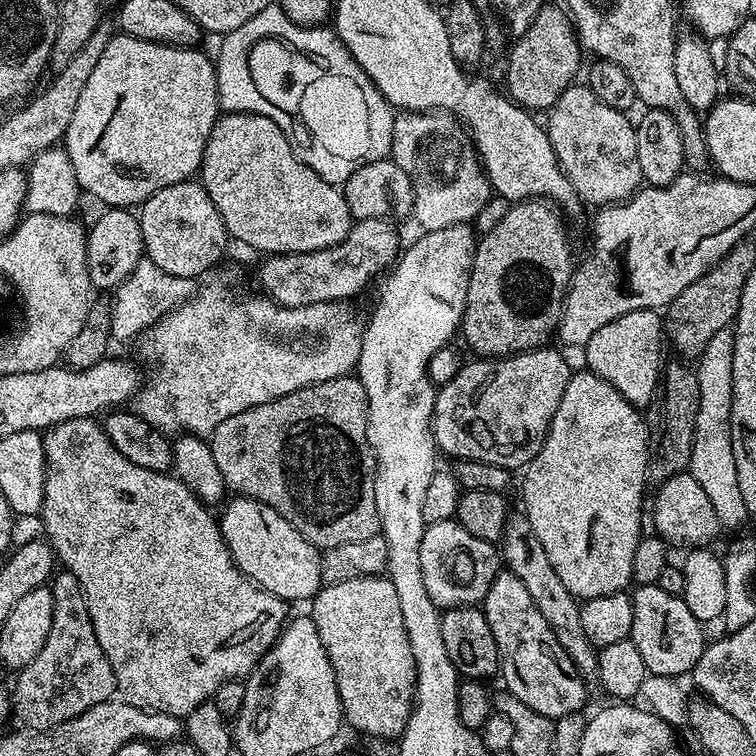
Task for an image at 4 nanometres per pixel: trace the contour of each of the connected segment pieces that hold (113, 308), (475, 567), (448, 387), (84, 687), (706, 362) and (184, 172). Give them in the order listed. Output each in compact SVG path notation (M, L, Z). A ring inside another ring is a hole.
M143 259L140 260L138 266L134 268L134 270L127 276L127 278L117 287L114 291L112 296L114 296L113 300L110 300L109 307L110 307L110 316L111 316L111 337L115 340L128 340L130 338L135 339L139 337L140 333L144 332L146 329L151 328L152 325L156 324L157 321L161 319L161 317L165 316L166 313L172 312L173 309L177 308L180 304L184 304L185 301L189 299L198 290L197 281L194 278L178 278L177 275L167 274L166 270L162 270L160 266L156 266L154 262L150 259Z
M455 519L425 527L420 557L426 594L430 594L441 610L479 605L502 568L502 556L497 545L474 538L474 534L456 523Z
M552 346L543 348L535 348L529 352L516 352L513 356L498 356L495 358L472 358L472 361L465 363L458 370L458 374L454 374L454 378L450 382L446 382L436 393L436 405L434 406L434 414L432 415L432 433L436 439L436 447L441 453L444 452L448 456L453 456L453 461L461 460L481 460L482 462L490 462L494 466L502 466L509 470L520 470L531 462L532 459L540 452L544 439L548 436L548 427L554 418L554 410L558 410L558 402L562 402L562 394L568 385L568 379L571 378L574 368L568 365L568 360L560 352L555 352Z
M57 571L50 582L54 598L54 618L50 618L50 635L42 650L25 668L19 669L16 688L11 689L12 711L25 729L40 732L77 718L83 711L113 699L117 695L114 670L98 646L94 622L82 594L82 586L69 572Z
M731 327L718 330L706 350L695 361L698 378L698 418L694 422L694 446L688 463L692 477L702 486L714 514L718 514L721 529L740 528L749 523L746 498L738 486L738 466L732 453L732 375L734 374L734 331Z
M113 35L78 97L78 107L62 141L80 187L87 195L89 192L104 206L131 209L158 190L191 180L199 173L206 142L222 112L216 65L211 55L200 51L199 47L175 48L139 40L137 36Z

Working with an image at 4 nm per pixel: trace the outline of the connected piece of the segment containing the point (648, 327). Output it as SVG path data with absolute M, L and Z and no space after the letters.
M639 308L630 314L622 314L614 318L614 322L606 322L602 330L594 330L587 344L583 345L587 371L610 382L626 402L641 410L647 409L660 387L660 340L662 344L662 316L657 309Z

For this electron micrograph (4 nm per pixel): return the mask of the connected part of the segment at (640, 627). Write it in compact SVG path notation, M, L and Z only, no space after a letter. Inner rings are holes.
M641 584L631 593L634 606L634 626L630 639L638 646L642 662L646 662L649 673L654 675L680 675L691 672L702 658L706 647L705 625L686 606L683 595L666 593L657 584Z

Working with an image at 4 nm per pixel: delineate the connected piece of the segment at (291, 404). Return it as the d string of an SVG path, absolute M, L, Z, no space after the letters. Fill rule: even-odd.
M355 375L339 376L326 382L318 382L306 386L302 390L294 390L277 400L262 402L250 410L242 410L242 414L234 414L234 418L226 418L222 426L218 426L210 437L214 462L218 462L218 470L222 470L222 478L229 489L233 488L236 496L248 496L251 500L270 506L270 510L278 510L302 538L310 541L321 550L343 546L345 542L362 542L362 538L370 538L380 531L378 506L374 502L374 482L376 481L376 455L368 441L368 399L362 382Z

